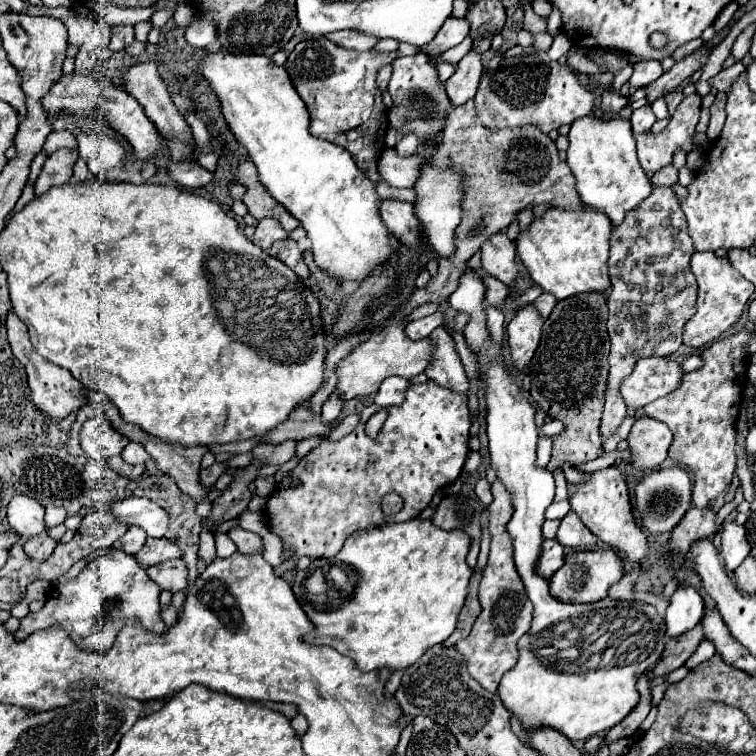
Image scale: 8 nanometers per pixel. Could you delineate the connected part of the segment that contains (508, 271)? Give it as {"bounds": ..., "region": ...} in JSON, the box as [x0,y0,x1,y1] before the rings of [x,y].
{"bounds":[482,232,516,288],"region":[[[498,232],[482,244],[482,270],[510,288],[516,284],[516,246],[506,234]]]}

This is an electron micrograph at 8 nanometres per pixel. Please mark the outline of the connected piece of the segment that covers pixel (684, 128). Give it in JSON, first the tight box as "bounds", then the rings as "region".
{"bounds":[636,94,702,174],"region":[[[698,94],[686,96],[662,132],[648,130],[636,136],[638,160],[648,174],[654,174],[670,164],[676,148],[684,148],[686,152],[692,150],[692,136],[700,118],[700,104],[702,98]]]}

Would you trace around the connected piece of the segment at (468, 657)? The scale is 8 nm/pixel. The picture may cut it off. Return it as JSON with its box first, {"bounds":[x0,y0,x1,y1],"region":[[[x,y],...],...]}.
{"bounds":[454,478,532,692],"region":[[[500,478],[492,482],[492,496],[494,502],[488,508],[488,520],[490,520],[490,534],[492,534],[492,544],[490,544],[490,556],[488,564],[482,574],[480,582],[480,604],[482,612],[476,618],[472,632],[468,638],[460,640],[454,648],[464,656],[468,674],[480,682],[480,686],[488,692],[496,692],[500,678],[516,664],[518,652],[516,652],[516,642],[522,638],[524,632],[530,630],[530,620],[532,620],[532,602],[528,600],[528,594],[524,590],[522,578],[516,572],[514,566],[514,542],[506,530],[506,524],[510,522],[514,514],[514,504],[512,504],[512,494],[506,490]]]}

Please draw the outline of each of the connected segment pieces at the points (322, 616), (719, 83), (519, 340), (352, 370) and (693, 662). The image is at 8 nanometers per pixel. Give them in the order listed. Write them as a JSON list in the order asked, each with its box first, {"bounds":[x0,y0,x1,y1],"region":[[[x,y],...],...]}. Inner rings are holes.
[{"bounds":[296,518,472,672],"region":[[[422,518],[354,532],[334,560],[312,564],[308,570],[296,574],[296,600],[316,626],[316,630],[306,634],[304,640],[336,648],[340,654],[350,656],[364,672],[374,668],[400,670],[414,664],[430,646],[444,642],[456,630],[458,614],[468,596],[468,582],[472,576],[472,568],[466,564],[468,550],[470,536],[464,530],[442,530]],[[336,566],[346,576],[344,584],[330,578],[330,572],[336,570]],[[314,570],[320,570],[324,576],[326,588],[322,594],[306,590],[306,582],[312,578]]]},{"bounds":[710,62,746,92],"region":[[[736,62],[734,66],[724,68],[724,70],[720,70],[714,78],[710,78],[710,86],[712,86],[712,88],[716,88],[716,90],[726,92],[726,90],[732,86],[734,78],[738,78],[738,74],[740,74],[740,72],[744,72],[744,70],[746,70],[746,68],[744,68],[744,64],[742,64],[742,62]]]},{"bounds":[506,304,544,368],"region":[[[526,304],[516,310],[514,318],[506,326],[512,362],[516,368],[524,368],[534,356],[534,350],[538,348],[542,334],[542,324],[544,320],[540,312],[532,304]]]},{"bounds":[336,318,436,400],"region":[[[402,318],[398,324],[388,326],[378,334],[374,334],[372,338],[368,338],[360,346],[356,346],[352,350],[352,354],[346,356],[346,360],[340,362],[340,366],[336,368],[336,374],[338,374],[338,386],[336,388],[342,392],[344,400],[374,394],[380,388],[382,380],[388,376],[394,376],[394,374],[410,380],[414,376],[422,374],[428,368],[428,364],[434,362],[432,358],[434,358],[436,348],[428,337],[421,341],[412,341],[404,336],[405,319]]]},{"bounds":[685,639,716,669],"region":[[[703,639],[695,653],[687,660],[685,665],[688,669],[693,669],[702,662],[709,660],[716,653],[715,646],[709,640]]]}]

